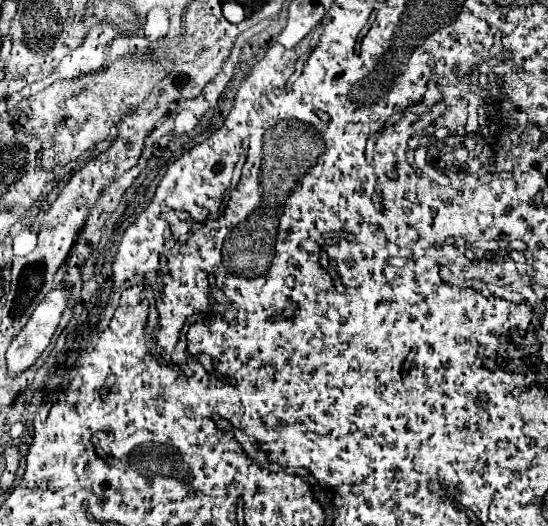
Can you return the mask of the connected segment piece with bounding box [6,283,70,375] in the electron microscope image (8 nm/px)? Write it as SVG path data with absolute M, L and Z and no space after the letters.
M60 283L56 289L46 293L46 297L32 313L30 321L24 325L24 329L14 337L14 341L8 347L6 359L10 375L16 375L32 367L34 361L40 357L40 353L48 347L58 327L58 321L68 305L68 299L70 287L66 283Z

